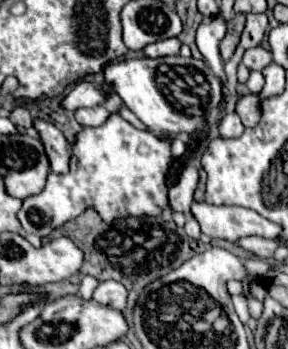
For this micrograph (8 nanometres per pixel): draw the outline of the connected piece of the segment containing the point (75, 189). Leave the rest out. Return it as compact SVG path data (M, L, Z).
M110 114L102 126L84 128L76 136L76 144L72 146L70 172L68 174L50 172L44 190L22 202L22 208L18 210L18 220L26 232L36 234L40 238L46 238L52 230L56 230L62 224L66 224L68 220L80 216L88 206L94 206L104 222L114 222L116 218L142 216L142 214L158 216L162 212L162 208L168 204L166 172L170 166L170 158L172 158L170 142L160 140L152 132L144 132L144 130L134 128L120 114Z

